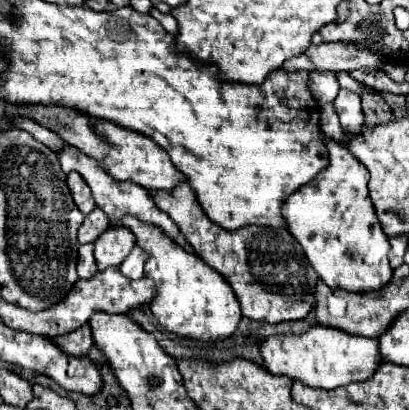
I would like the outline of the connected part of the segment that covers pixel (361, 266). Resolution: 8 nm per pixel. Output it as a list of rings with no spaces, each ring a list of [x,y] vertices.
[[[325,138],[325,144],[329,148],[329,166],[319,172],[319,176],[313,178],[307,186],[291,194],[283,206],[287,230],[303,246],[309,264],[327,286],[351,292],[381,290],[393,278],[393,268],[387,260],[389,240],[379,226],[379,218],[375,218],[375,208],[371,206],[371,198],[367,194],[367,170],[363,170],[363,164],[335,140]]]

